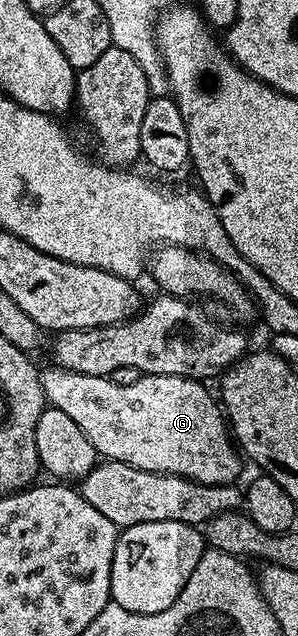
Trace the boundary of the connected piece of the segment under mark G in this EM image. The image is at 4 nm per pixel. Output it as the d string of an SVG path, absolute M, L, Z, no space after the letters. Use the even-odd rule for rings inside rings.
M57 366L49 367L46 370L44 368L39 373L41 388L45 392L47 403L53 408L62 410L64 414L68 415L68 418L76 422L84 430L85 436L92 442L93 448L103 459L124 462L126 465L135 466L137 469L148 470L149 472L171 473L174 476L186 477L189 480L198 481L206 485L234 484L237 481L238 471L241 470L243 461L240 459L239 449L232 439L232 433L228 427L228 421L222 413L221 405L206 390L207 385L205 383L194 379L184 379L184 377L176 375L146 375L130 386L117 386L117 384L112 383L109 377L80 374L76 371L64 371Z

